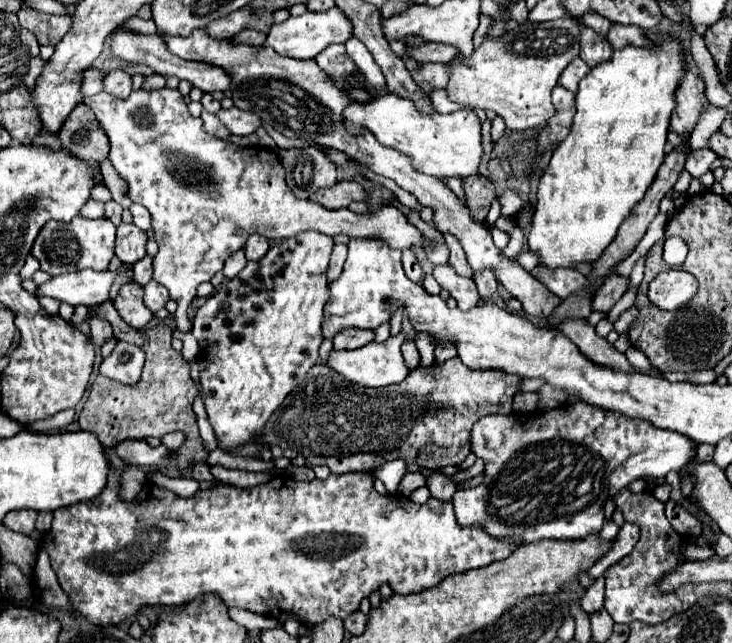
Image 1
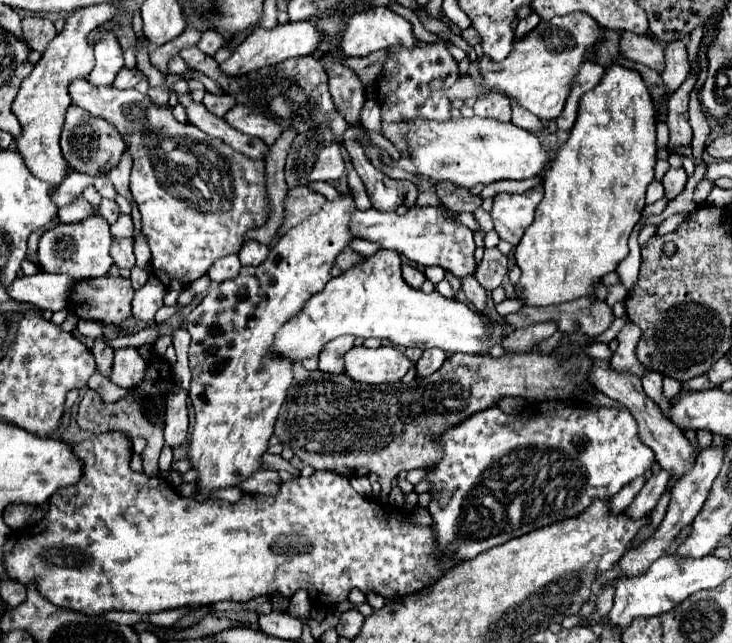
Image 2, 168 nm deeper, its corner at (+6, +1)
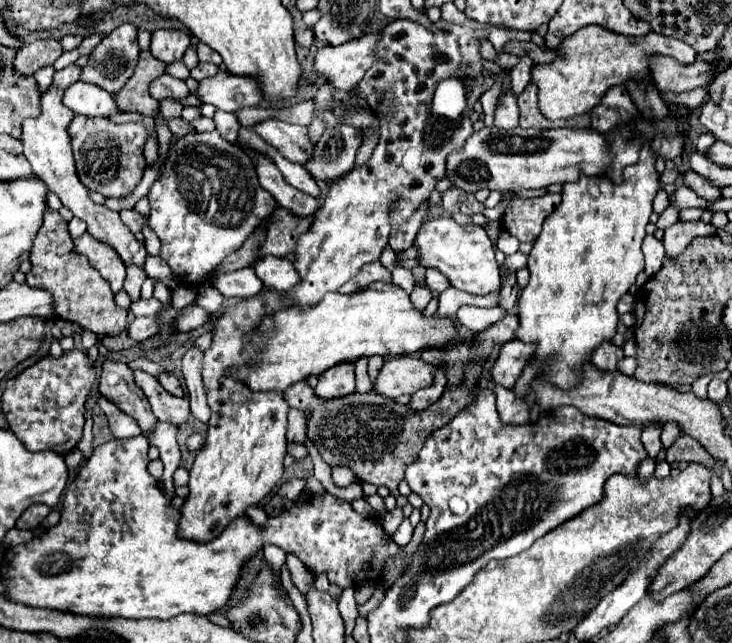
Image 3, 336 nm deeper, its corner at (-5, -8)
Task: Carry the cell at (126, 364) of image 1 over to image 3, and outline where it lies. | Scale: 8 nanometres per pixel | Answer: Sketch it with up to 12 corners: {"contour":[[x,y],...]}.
{"contour":[[134,371],[156,419],[180,427],[190,417],[188,399],[172,397],[156,377]]}

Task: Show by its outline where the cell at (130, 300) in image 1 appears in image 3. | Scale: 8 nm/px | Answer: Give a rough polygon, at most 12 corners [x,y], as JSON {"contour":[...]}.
{"contour":[[46,209],[26,285],[52,293],[54,315],[98,337],[128,311],[78,255],[68,223]]}

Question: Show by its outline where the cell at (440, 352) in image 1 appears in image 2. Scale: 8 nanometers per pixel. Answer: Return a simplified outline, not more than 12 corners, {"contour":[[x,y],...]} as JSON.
{"contour":[[425,350],[415,366],[417,376],[429,376],[441,368],[447,354]]}

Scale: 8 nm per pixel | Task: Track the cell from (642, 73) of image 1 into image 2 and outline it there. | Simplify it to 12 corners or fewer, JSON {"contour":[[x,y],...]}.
{"contour":[[581,96],[515,248],[527,306],[593,296],[653,182],[655,106]]}

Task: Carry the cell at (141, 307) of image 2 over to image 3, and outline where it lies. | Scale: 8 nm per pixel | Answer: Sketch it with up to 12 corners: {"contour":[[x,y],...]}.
{"contour":[[136,317],[128,337],[140,341],[156,335],[154,317]]}

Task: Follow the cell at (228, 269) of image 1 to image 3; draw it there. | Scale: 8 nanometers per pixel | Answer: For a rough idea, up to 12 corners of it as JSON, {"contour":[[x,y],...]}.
{"contour":[[254,269],[220,275],[214,287],[228,299],[248,299],[264,285]]}

